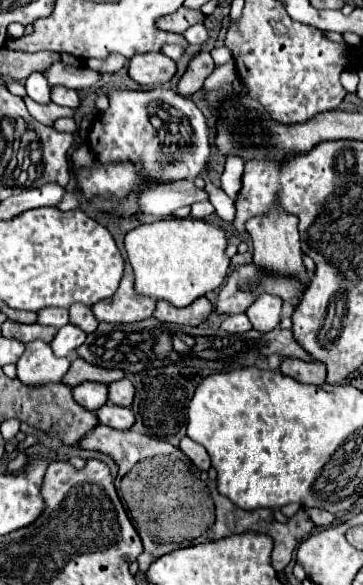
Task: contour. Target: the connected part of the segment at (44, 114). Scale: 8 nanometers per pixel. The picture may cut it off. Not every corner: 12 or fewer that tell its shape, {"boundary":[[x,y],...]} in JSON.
{"boundary":[[25,96],[29,114],[41,124],[53,124],[61,116],[75,116],[69,108],[49,102],[37,104]]}

